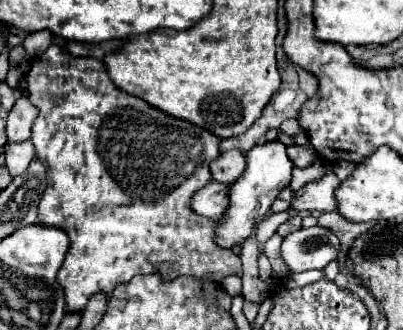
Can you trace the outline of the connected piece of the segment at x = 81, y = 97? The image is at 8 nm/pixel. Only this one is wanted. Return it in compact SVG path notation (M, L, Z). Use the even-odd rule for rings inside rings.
M51 44L49 50L45 50L43 54L39 54L33 64L31 70L27 72L27 90L29 90L29 100L31 104L39 110L39 116L31 128L31 142L35 146L35 154L37 158L47 166L47 190L39 202L39 224L43 226L53 226L53 228L61 228L67 236L69 236L69 250L65 256L65 262L57 274L57 282L61 284L63 292L65 292L65 308L67 312L83 312L85 304L89 302L89 298L93 294L105 294L109 296L117 284L125 284L129 282L133 276L137 274L159 274L161 280L173 280L181 274L187 276L197 276L197 278L211 278L219 284L219 280L223 280L225 276L231 274L241 274L241 258L235 256L231 250L221 250L215 240L213 240L213 226L215 222L209 218L203 218L199 214L195 214L189 208L189 202L195 194L195 190L199 190L201 186L205 186L207 182L211 182L211 174L209 174L209 164L211 160L215 160L221 152L219 152L219 138L213 136L211 132L193 126L191 122L183 122L179 118L171 118L165 112L151 108L145 100L135 98L123 90L119 90L111 78L107 76L107 70L103 66L101 60L95 58L73 58L69 56L65 50L61 50L59 46Z

